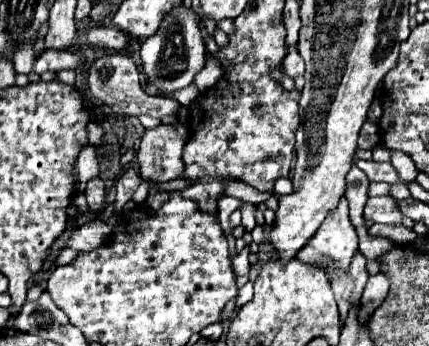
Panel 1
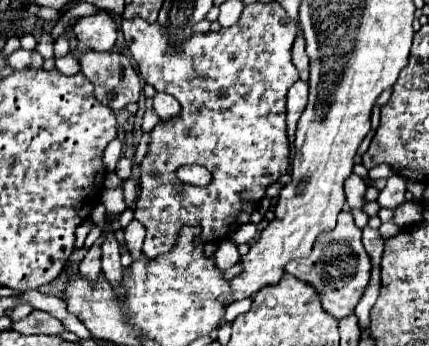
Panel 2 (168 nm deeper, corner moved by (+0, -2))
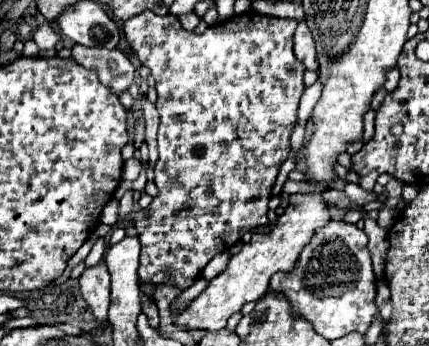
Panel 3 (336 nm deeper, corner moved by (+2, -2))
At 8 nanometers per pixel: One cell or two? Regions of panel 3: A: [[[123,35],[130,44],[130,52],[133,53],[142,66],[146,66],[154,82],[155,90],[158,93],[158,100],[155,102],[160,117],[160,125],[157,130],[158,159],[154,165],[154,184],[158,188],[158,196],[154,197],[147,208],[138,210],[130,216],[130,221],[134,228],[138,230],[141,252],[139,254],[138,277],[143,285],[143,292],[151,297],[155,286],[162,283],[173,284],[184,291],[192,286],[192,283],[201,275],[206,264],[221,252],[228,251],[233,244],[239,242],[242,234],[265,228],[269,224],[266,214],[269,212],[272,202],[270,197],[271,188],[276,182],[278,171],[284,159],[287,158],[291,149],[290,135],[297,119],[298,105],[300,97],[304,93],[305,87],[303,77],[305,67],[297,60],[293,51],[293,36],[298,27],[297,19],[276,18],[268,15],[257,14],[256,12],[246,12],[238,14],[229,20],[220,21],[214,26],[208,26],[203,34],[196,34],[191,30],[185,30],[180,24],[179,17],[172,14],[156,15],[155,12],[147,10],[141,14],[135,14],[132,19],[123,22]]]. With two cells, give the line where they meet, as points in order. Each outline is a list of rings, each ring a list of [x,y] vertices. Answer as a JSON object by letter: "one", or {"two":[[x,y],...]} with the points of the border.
{"A":"one"}

